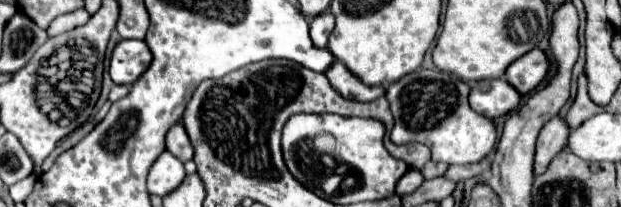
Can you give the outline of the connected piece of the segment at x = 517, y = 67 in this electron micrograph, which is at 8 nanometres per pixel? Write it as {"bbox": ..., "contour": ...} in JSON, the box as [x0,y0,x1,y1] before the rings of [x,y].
{"bbox":[505,47,549,95],"contour":[[[535,47],[535,49],[531,49],[529,53],[525,53],[523,57],[519,57],[517,61],[513,61],[507,67],[505,79],[521,95],[527,95],[545,79],[547,71],[549,71],[549,59],[547,59],[543,49]]]}

